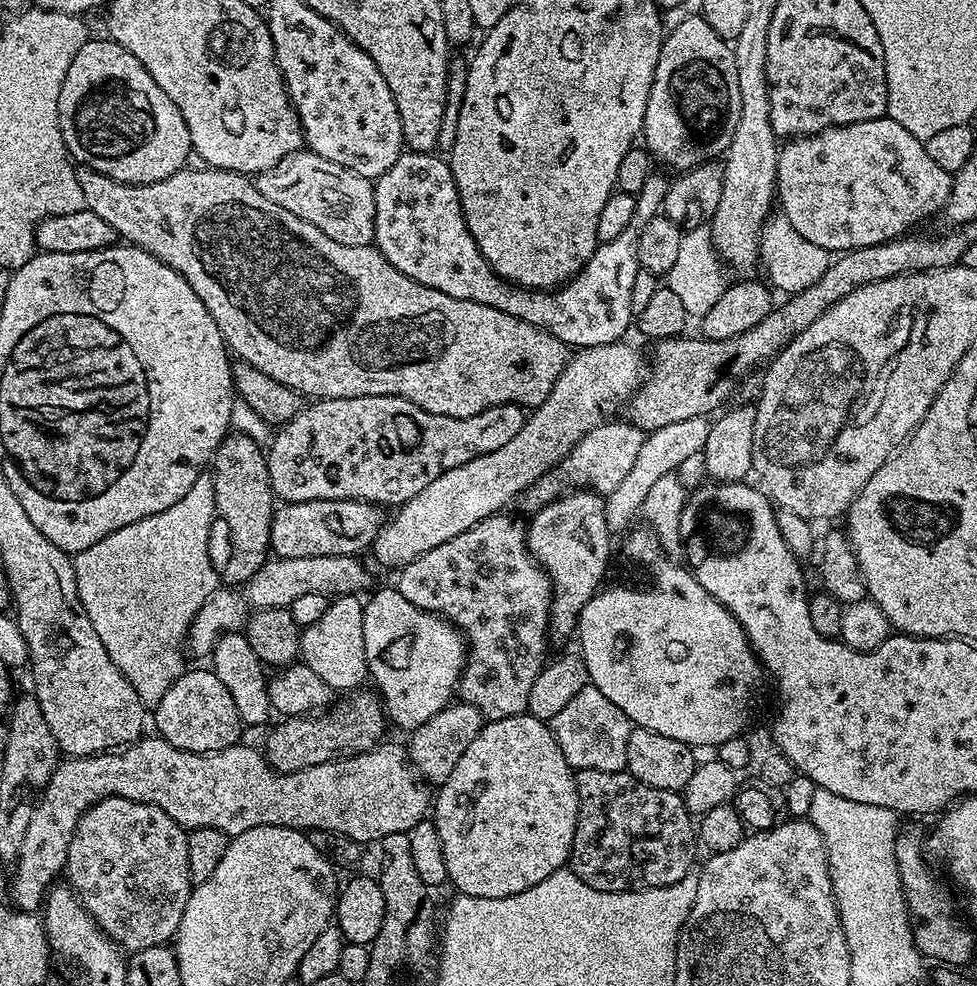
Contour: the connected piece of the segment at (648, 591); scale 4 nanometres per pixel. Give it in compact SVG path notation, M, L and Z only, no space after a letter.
M635 528L623 537L624 552L634 563L645 564L652 571L652 585L649 588L605 587L592 596L580 615L578 655L585 660L591 687L602 690L635 727L666 734L666 738L678 738L678 742L690 744L696 750L715 749L745 731L744 715L748 712L752 691L762 677L762 665L748 635L732 617L732 611L702 590L687 567L679 568L674 561L667 560L672 558L662 551L661 542L651 528Z

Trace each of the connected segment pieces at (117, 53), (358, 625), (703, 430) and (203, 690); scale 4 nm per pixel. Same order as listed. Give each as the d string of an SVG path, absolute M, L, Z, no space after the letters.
M110 38L103 39L88 39L82 46L82 50L78 50L78 54L74 54L74 62L70 62L70 70L66 70L66 78L62 82L62 92L58 94L60 129L64 144L68 147L68 154L77 165L94 170L98 174L106 174L106 178L114 178L120 184L162 182L162 178L170 178L170 174L174 174L179 168L183 168L189 163L188 156L193 155L190 130L186 130L186 122L182 118L178 106L174 106L174 102L170 102L170 98L166 98L166 90L162 90L162 86L158 86L158 82L154 82L154 78L150 78L146 66L142 66L142 62L138 62L138 58L134 58L134 54L130 54Z
M359 595L335 597L329 603L326 614L314 622L314 626L303 629L300 634L300 656L326 686L334 690L348 688L356 690L363 680L369 679L368 663L366 662L366 637L362 634L364 618L364 600Z
M705 417L690 418L647 433L642 444L642 451L638 454L638 462L634 462L634 467L626 474L626 478L622 478L622 482L618 482L618 486L614 486L614 490L607 493L604 513L609 532L623 533L633 523L631 520L643 513L646 493L652 489L654 482L658 482L658 478L663 476L673 475L689 454L698 454L703 451L710 425L711 423Z
M207 667L185 670L154 706L155 731L183 752L221 752L241 739L242 721L230 690Z

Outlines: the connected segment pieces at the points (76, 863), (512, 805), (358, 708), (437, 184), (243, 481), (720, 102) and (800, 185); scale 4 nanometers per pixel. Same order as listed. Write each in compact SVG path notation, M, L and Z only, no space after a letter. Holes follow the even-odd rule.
M117 796L100 800L95 806L88 808L80 815L78 826L74 830L74 838L70 838L66 880L77 898L82 902L82 906L94 918L94 922L125 953L131 954L138 950L146 950L150 946L168 944L175 937L178 926L182 922L182 914L186 910L186 902L190 898L194 887L190 878L190 866L188 865L188 832L181 828L178 822L174 822L174 818L170 818L170 814L166 814L166 810L158 810L158 806L150 806L149 804L118 798Z
M529 714L487 721L437 792L436 829L438 838L442 838L448 884L456 887L459 895L510 898L510 894L522 894L522 890L538 886L538 882L569 863L580 805L576 778L545 721Z
M356 690L349 700L337 699L330 710L321 711L311 718L289 716L281 719L280 725L268 736L268 745L263 745L264 757L275 772L297 772L334 758L347 758L357 752L368 752L385 739L383 715L376 716L372 707L378 700L371 691ZM340 700L340 701L339 701ZM384 736L384 737L383 737Z
M405 150L400 157L386 170L386 174L377 176L374 181L374 202L376 203L376 239L375 247L388 259L390 266L402 270L414 282L427 288L442 290L442 294L450 294L450 298L462 298L482 302L482 306L494 306L494 310L502 310L506 314L514 314L514 318L522 318L522 322L530 322L558 338L569 349L579 350L590 346L606 346L625 339L624 336L634 324L634 313L630 306L630 290L634 287L634 274L641 272L638 258L638 238L642 234L642 226L650 222L650 218L661 215L664 203L664 188L655 184L660 180L660 172L653 170L648 179L649 187L643 188L636 196L634 218L630 218L630 226L605 244L597 243L594 254L586 262L580 273L572 277L566 284L551 290L533 290L521 288L504 280L486 262L482 250L474 242L470 230L466 226L466 218L462 214L462 206L458 198L456 183L452 177L452 166L447 159L439 160L432 152L414 152Z
M233 431L225 436L223 442L218 446L218 450L212 455L210 475L214 486L216 515L221 521L224 519L224 524L228 527L228 544L232 547L232 557L229 558L228 565L222 568L222 580L228 586L242 586L251 576L258 574L258 570L270 556L274 497L270 486L268 458L265 449L245 432Z
M701 15L680 22L664 37L660 45L658 66L654 70L654 82L650 86L650 98L646 102L643 147L647 148L653 161L673 168L673 173L687 172L689 168L705 162L715 161L728 151L738 126L738 66L734 66L732 44L723 40Z
M887 118L847 124L837 128L823 128L821 132L815 132L812 136L797 136L789 139L785 144L788 145L785 148L783 145L779 149L776 158L776 194L779 211L790 222L790 226L794 230L798 230L798 234L802 234L802 238L806 238L806 242L814 242L814 246L822 246L829 254L853 252L859 248L895 240L905 235L911 229L908 228L911 224L926 219L931 212L939 213L947 204L952 193L953 173L942 170L942 166L935 164L934 158L930 158L930 154L926 154L924 141L918 139L914 134L910 134L910 130L906 130L906 126L898 126L898 122Z

